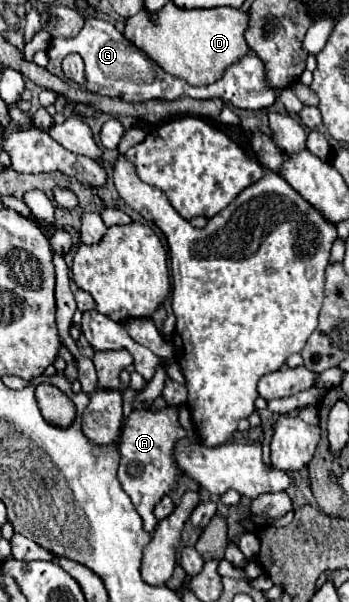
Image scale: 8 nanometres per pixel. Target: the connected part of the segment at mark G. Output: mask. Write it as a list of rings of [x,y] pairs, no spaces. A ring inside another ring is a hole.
[[[87,17],[85,27],[77,37],[71,39],[51,39],[47,55],[49,55],[49,65],[47,71],[57,75],[59,79],[67,81],[67,77],[61,71],[61,61],[65,59],[67,53],[79,53],[85,61],[85,83],[81,85],[87,91],[107,95],[107,97],[117,97],[129,103],[137,101],[147,101],[147,99],[157,99],[157,73],[159,73],[159,83],[163,81],[165,87],[163,91],[167,93],[167,77],[157,67],[155,61],[151,61],[141,49],[137,49],[133,43],[129,43],[123,33],[119,33],[109,21],[97,19],[97,17]]]

